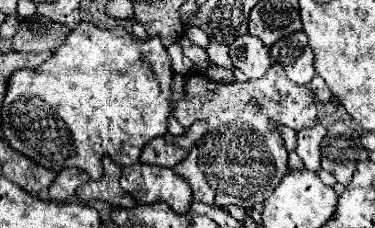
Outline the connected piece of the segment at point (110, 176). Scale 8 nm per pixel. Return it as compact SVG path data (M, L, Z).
M104 157L102 159L102 167L104 167L104 175L98 181L88 181L86 185L76 189L76 195L80 201L90 201L90 199L102 199L114 207L134 207L136 201L132 201L132 197L124 195L120 189L120 173L122 169L110 159Z

